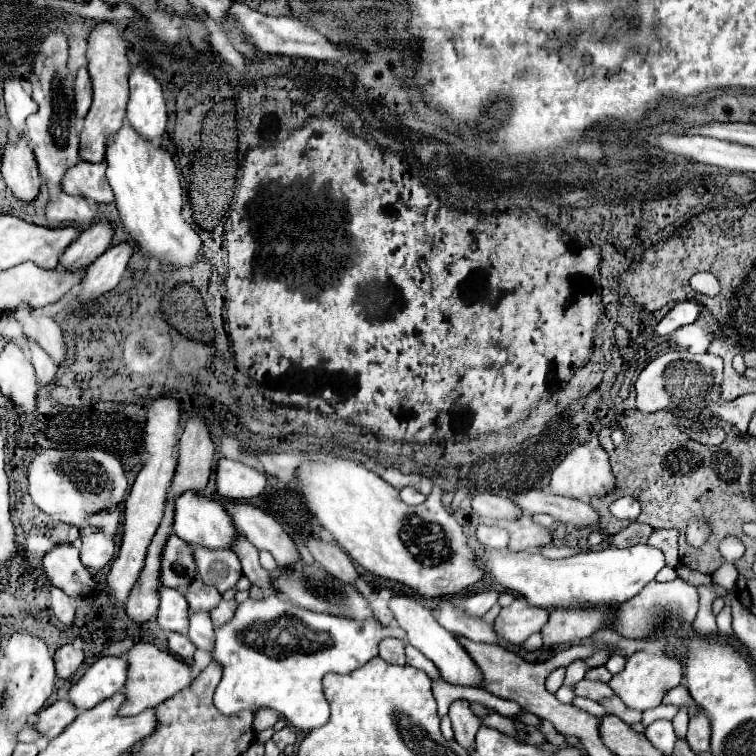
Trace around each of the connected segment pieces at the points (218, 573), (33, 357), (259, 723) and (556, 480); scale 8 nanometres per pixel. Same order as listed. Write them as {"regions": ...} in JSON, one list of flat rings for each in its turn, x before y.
{"regions":[[[196,547,194,559,198,563,200,579,214,585,220,593,234,589,234,585,242,577,240,561,234,551,210,551,206,547]],[[28,341,28,353,30,353,30,361,32,361,34,369,36,369,36,377,38,377,40,385,42,387,52,387,54,379,56,379,58,365,34,341]],[[270,709,256,711,256,715,254,715,254,731,260,733,260,731,272,727,276,721,278,721,278,713,276,711,270,711]],[[590,443,574,447,564,461,552,471,550,479,550,491,562,497,572,497,572,499,590,499,590,497,604,497,610,491,614,491,614,475,608,463,608,453,596,445,596,449,590,449]]]}

